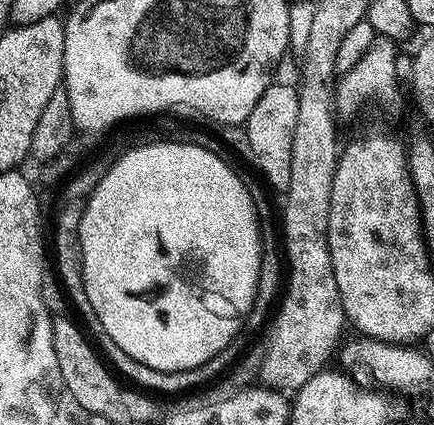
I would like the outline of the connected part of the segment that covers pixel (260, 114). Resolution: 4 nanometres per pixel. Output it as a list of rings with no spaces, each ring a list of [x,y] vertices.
[[[273,81],[258,97],[258,105],[250,109],[246,124],[248,147],[256,158],[256,167],[261,171],[263,182],[269,188],[277,187],[280,193],[287,192],[290,185],[290,161],[294,149],[294,125],[298,125],[298,90],[288,83]]]

